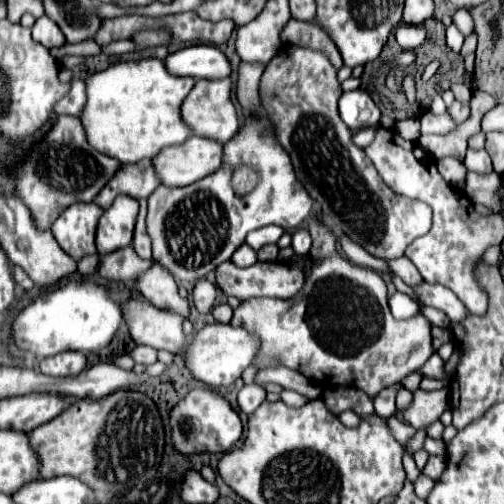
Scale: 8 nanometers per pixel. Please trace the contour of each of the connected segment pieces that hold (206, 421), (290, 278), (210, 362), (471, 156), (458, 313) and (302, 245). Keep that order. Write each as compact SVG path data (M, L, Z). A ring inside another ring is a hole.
M193 388L181 402L171 408L169 414L171 444L179 454L221 454L227 452L243 434L243 424L239 414L231 404L211 388Z
M225 262L223 266L219 266L215 270L215 284L223 290L225 296L235 296L241 302L249 300L249 298L257 298L257 296L269 296L269 298L281 298L281 300L289 300L293 298L305 282L305 274L297 264L289 264L289 262L255 262L249 268L239 268L233 262Z
M215 322L197 330L193 340L185 348L183 362L195 380L211 388L221 388L221 386L231 386L241 376L241 372L253 362L257 350L259 350L259 340L249 332L245 332L243 328L233 328L229 324Z
M467 150L467 158L465 158L465 166L467 170L471 172L477 172L477 174L489 174L493 172L493 166L491 166L491 158L485 150Z
M423 282L415 290L419 294L419 300L425 306L433 306L433 308L443 310L453 322L463 320L469 314L469 310L465 308L465 304L449 288L445 288L445 286L437 286L437 284Z
M299 228L295 234L293 234L293 250L297 256L307 256L309 250L311 250L311 236L309 236L309 230L307 228Z

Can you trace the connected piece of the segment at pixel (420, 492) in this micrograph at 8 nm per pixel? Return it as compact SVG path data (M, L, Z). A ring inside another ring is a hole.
M421 474L421 476L417 478L417 482L415 482L415 494L425 500L425 498L429 496L429 492L433 490L433 486L435 486L435 482L433 482L429 476L423 476L423 474Z

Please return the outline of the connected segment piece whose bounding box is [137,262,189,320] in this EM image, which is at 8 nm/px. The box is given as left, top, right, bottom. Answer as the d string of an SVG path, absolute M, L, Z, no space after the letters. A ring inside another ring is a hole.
M153 262L153 266L137 282L137 292L157 308L177 312L185 320L189 318L189 300L179 296L173 276L169 274L169 270L161 268L161 264Z

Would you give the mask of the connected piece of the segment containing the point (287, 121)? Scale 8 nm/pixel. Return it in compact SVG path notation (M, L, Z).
M285 46L273 60L267 64L261 86L259 86L263 104L271 120L277 128L277 138L281 146L289 152L297 180L305 186L305 190L315 198L315 206L321 210L327 224L345 232L351 242L363 246L371 256L383 260L401 258L405 248L419 236L427 234L431 228L431 208L419 200L401 196L393 192L377 174L371 160L365 152L353 144L353 134L347 124L341 120L337 110L337 100L343 90L337 80L337 70L321 52L301 48L301 46Z

